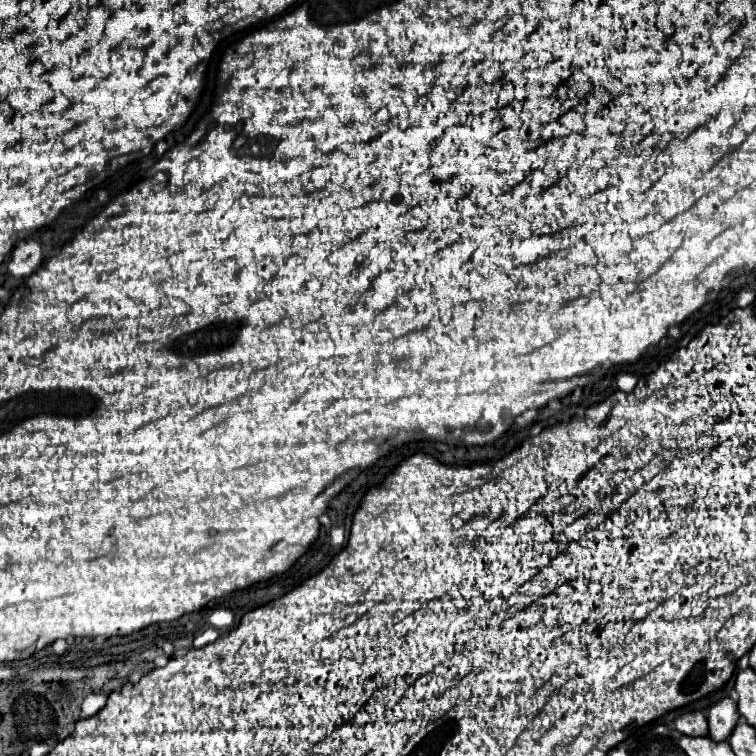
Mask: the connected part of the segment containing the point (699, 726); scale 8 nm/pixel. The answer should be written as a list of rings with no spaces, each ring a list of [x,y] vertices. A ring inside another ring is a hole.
[[[700,711],[684,713],[682,717],[678,717],[674,721],[674,725],[676,725],[676,731],[680,731],[682,735],[688,735],[688,737],[706,737],[708,735],[708,723]]]

